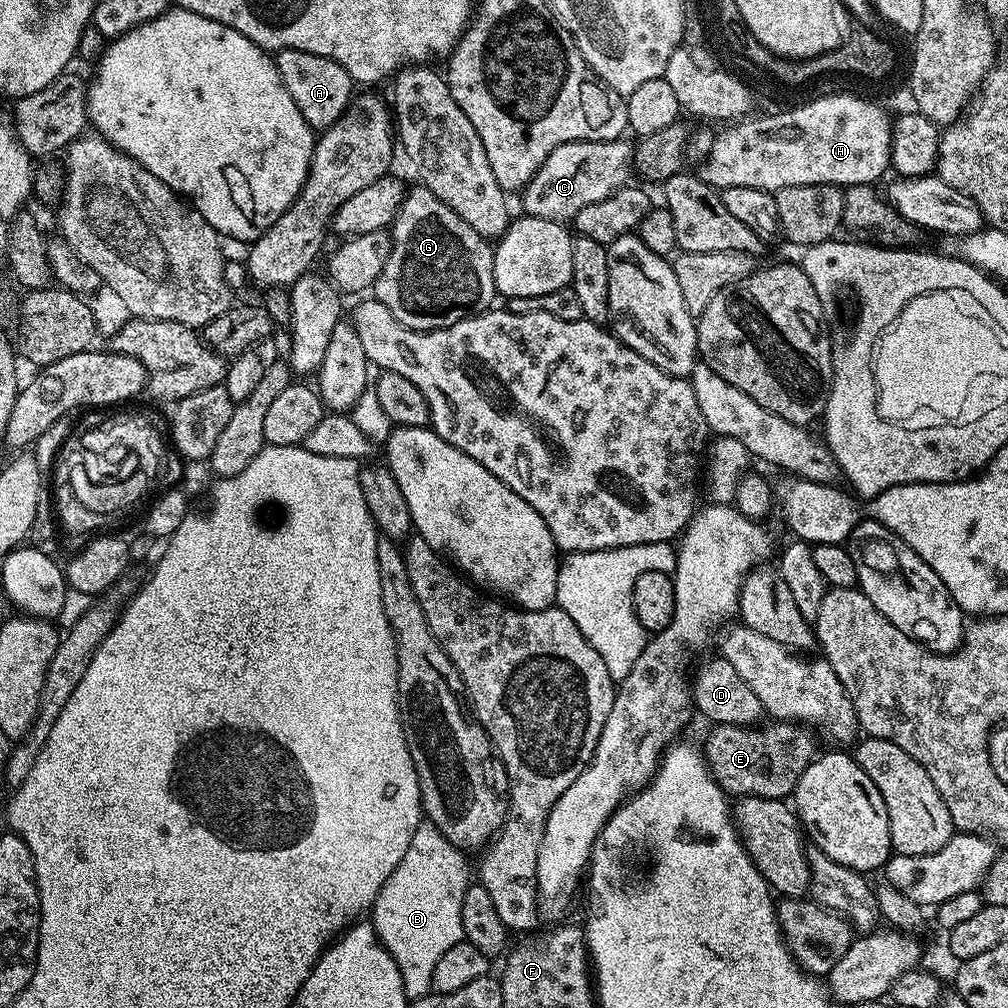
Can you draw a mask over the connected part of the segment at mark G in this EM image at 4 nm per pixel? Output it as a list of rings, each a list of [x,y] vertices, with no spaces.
[[[423,186],[409,187],[404,194],[396,216],[390,225],[390,247],[384,258],[382,274],[378,274],[374,285],[374,296],[402,322],[402,326],[413,328],[419,332],[429,332],[435,328],[454,326],[454,322],[465,320],[468,316],[476,316],[480,312],[489,311],[493,307],[492,299],[497,299],[498,293],[494,286],[493,245],[482,239],[478,230],[473,230],[469,224],[442,198]]]

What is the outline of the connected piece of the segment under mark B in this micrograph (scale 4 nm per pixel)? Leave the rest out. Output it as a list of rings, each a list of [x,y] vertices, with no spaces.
[[[427,818],[421,819],[418,830],[414,830],[414,838],[410,838],[410,847],[406,849],[406,854],[402,854],[402,862],[394,866],[390,878],[386,878],[378,898],[372,903],[372,929],[376,931],[380,945],[388,951],[390,958],[394,958],[398,974],[402,974],[404,994],[409,1001],[420,1000],[432,992],[434,966],[438,966],[442,954],[446,954],[450,946],[464,940],[462,902],[470,883],[468,860],[464,856],[467,855],[454,847],[446,838],[446,834],[438,830],[438,826],[434,826]]]

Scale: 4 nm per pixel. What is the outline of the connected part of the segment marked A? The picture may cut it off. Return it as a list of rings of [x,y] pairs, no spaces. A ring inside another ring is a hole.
[[[284,48],[275,53],[274,59],[286,90],[290,90],[290,98],[294,98],[294,106],[302,110],[302,118],[306,118],[312,129],[329,128],[344,117],[354,99],[354,81],[346,70],[342,70],[342,66],[338,66],[338,62],[334,62],[330,56],[293,48]]]

